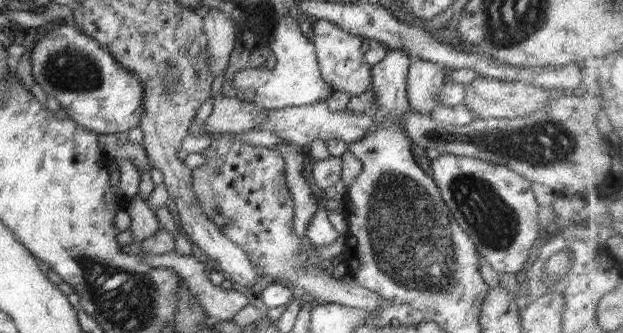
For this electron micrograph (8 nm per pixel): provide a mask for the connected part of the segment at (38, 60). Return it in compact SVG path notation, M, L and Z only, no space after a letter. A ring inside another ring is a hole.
M73 20L58 22L58 27L43 35L31 49L33 77L45 94L53 96L67 111L66 118L97 135L117 134L139 127L143 117L143 86L135 74L119 66L94 37L87 35Z

